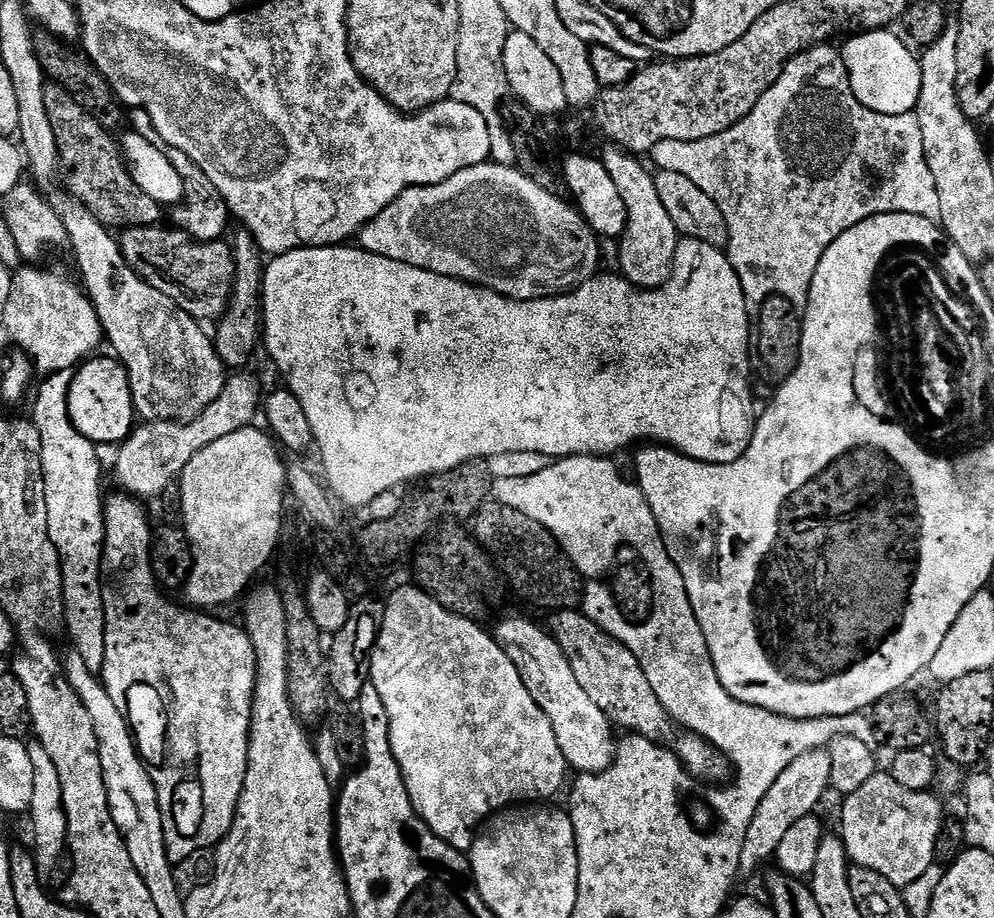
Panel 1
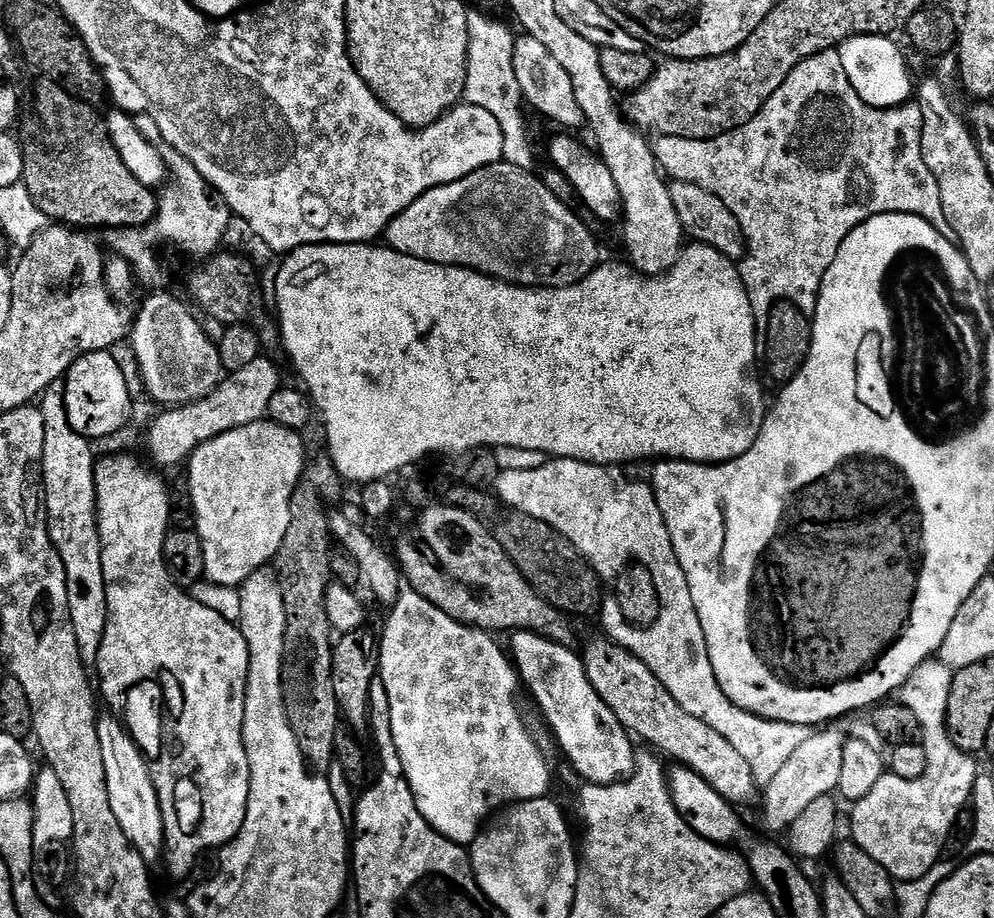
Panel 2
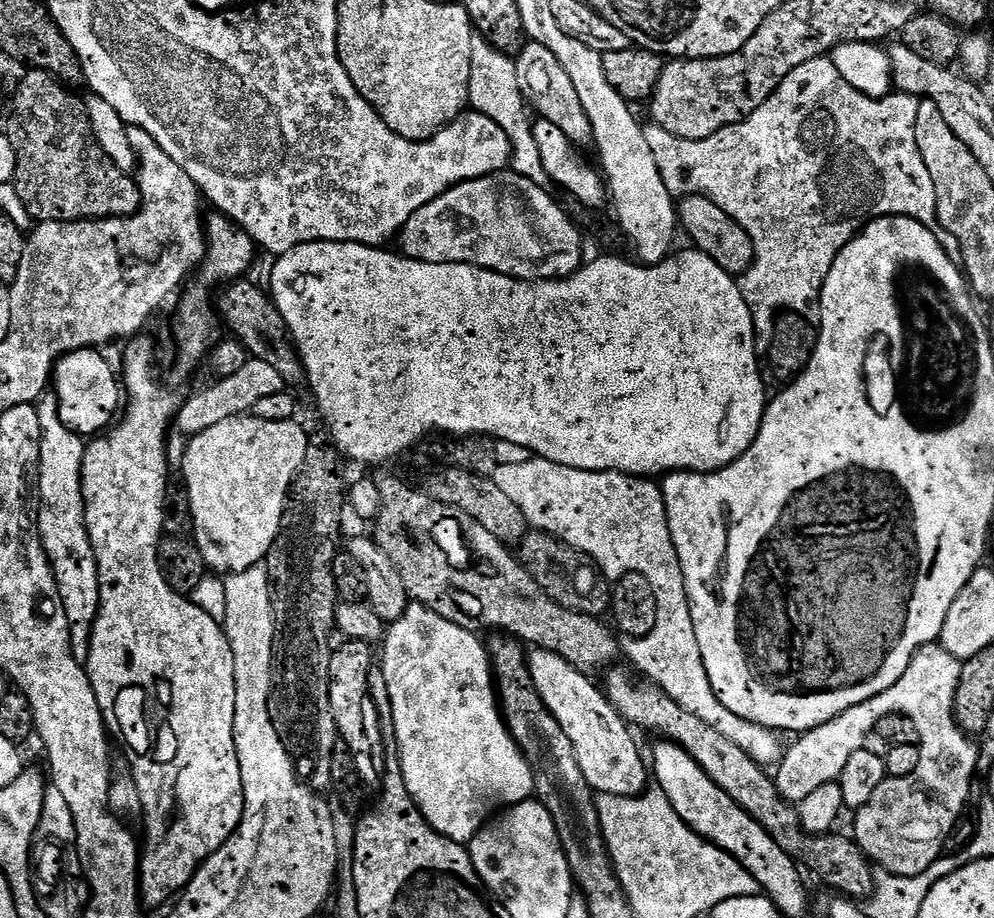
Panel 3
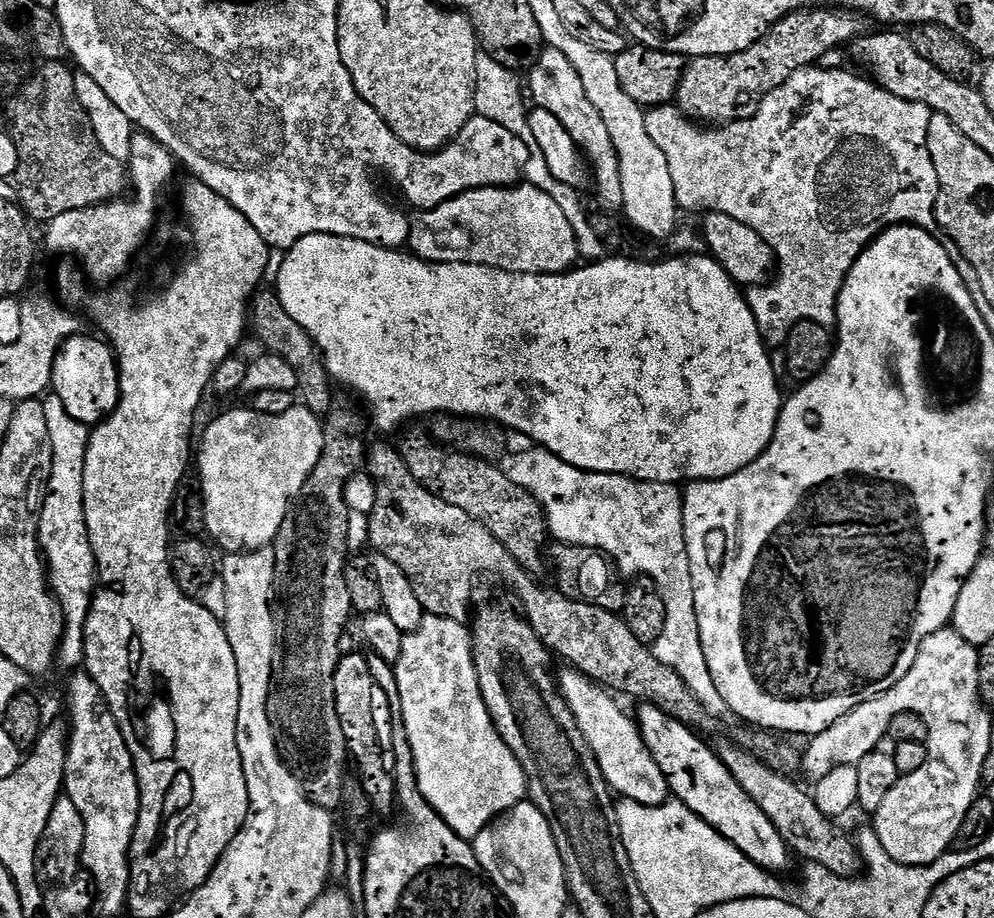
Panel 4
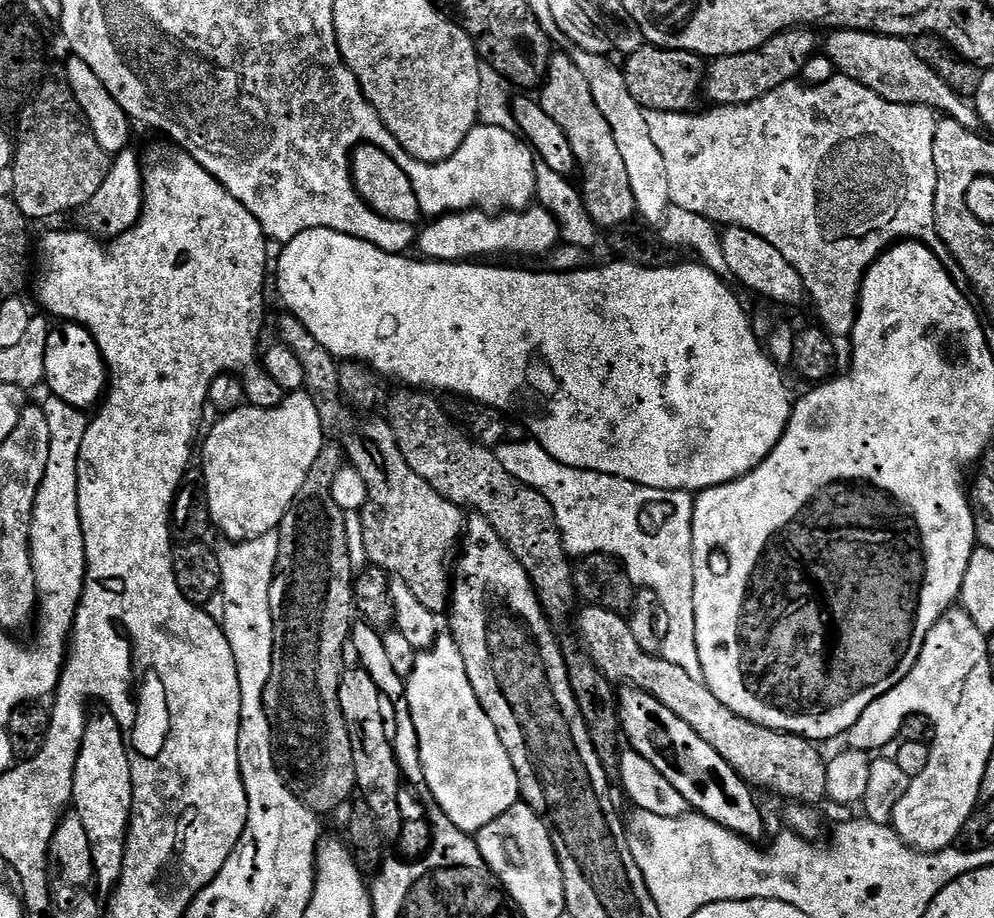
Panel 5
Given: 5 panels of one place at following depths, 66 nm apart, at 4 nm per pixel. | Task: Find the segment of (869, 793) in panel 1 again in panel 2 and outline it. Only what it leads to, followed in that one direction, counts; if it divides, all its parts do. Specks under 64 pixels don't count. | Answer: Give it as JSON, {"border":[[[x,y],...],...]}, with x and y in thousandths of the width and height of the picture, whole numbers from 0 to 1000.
{"border":[[[939,717],[924,725],[920,734],[904,751],[904,766],[909,767],[920,778],[924,778],[924,786],[930,792],[929,813],[932,817],[932,839],[922,850],[912,850],[906,845],[891,843],[883,847],[879,861],[871,865],[871,869],[860,873],[857,880],[857,911],[856,914],[883,943],[887,943],[901,961],[916,961],[927,959],[936,947],[947,936],[949,919],[953,910],[959,904],[960,899],[966,892],[966,883],[975,879],[978,870],[978,862],[984,844],[984,837],[977,822],[964,813],[960,813],[958,802],[954,798],[954,789],[950,784],[950,775],[956,760],[956,747],[958,746],[959,729],[953,728],[946,722],[945,718]]]}

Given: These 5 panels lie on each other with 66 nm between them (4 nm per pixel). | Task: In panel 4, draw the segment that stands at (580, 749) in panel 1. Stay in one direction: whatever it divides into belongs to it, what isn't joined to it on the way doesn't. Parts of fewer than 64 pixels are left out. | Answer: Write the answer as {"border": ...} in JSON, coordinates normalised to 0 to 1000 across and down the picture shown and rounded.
{"border":[[[576,728],[562,733],[561,748],[567,758],[571,772],[577,778],[592,815],[600,824],[604,841],[613,859],[629,871],[642,874],[655,880],[667,879],[674,869],[674,861],[665,837],[658,830],[648,805],[645,804],[643,790],[622,769],[620,761],[611,751],[592,740]]]}

